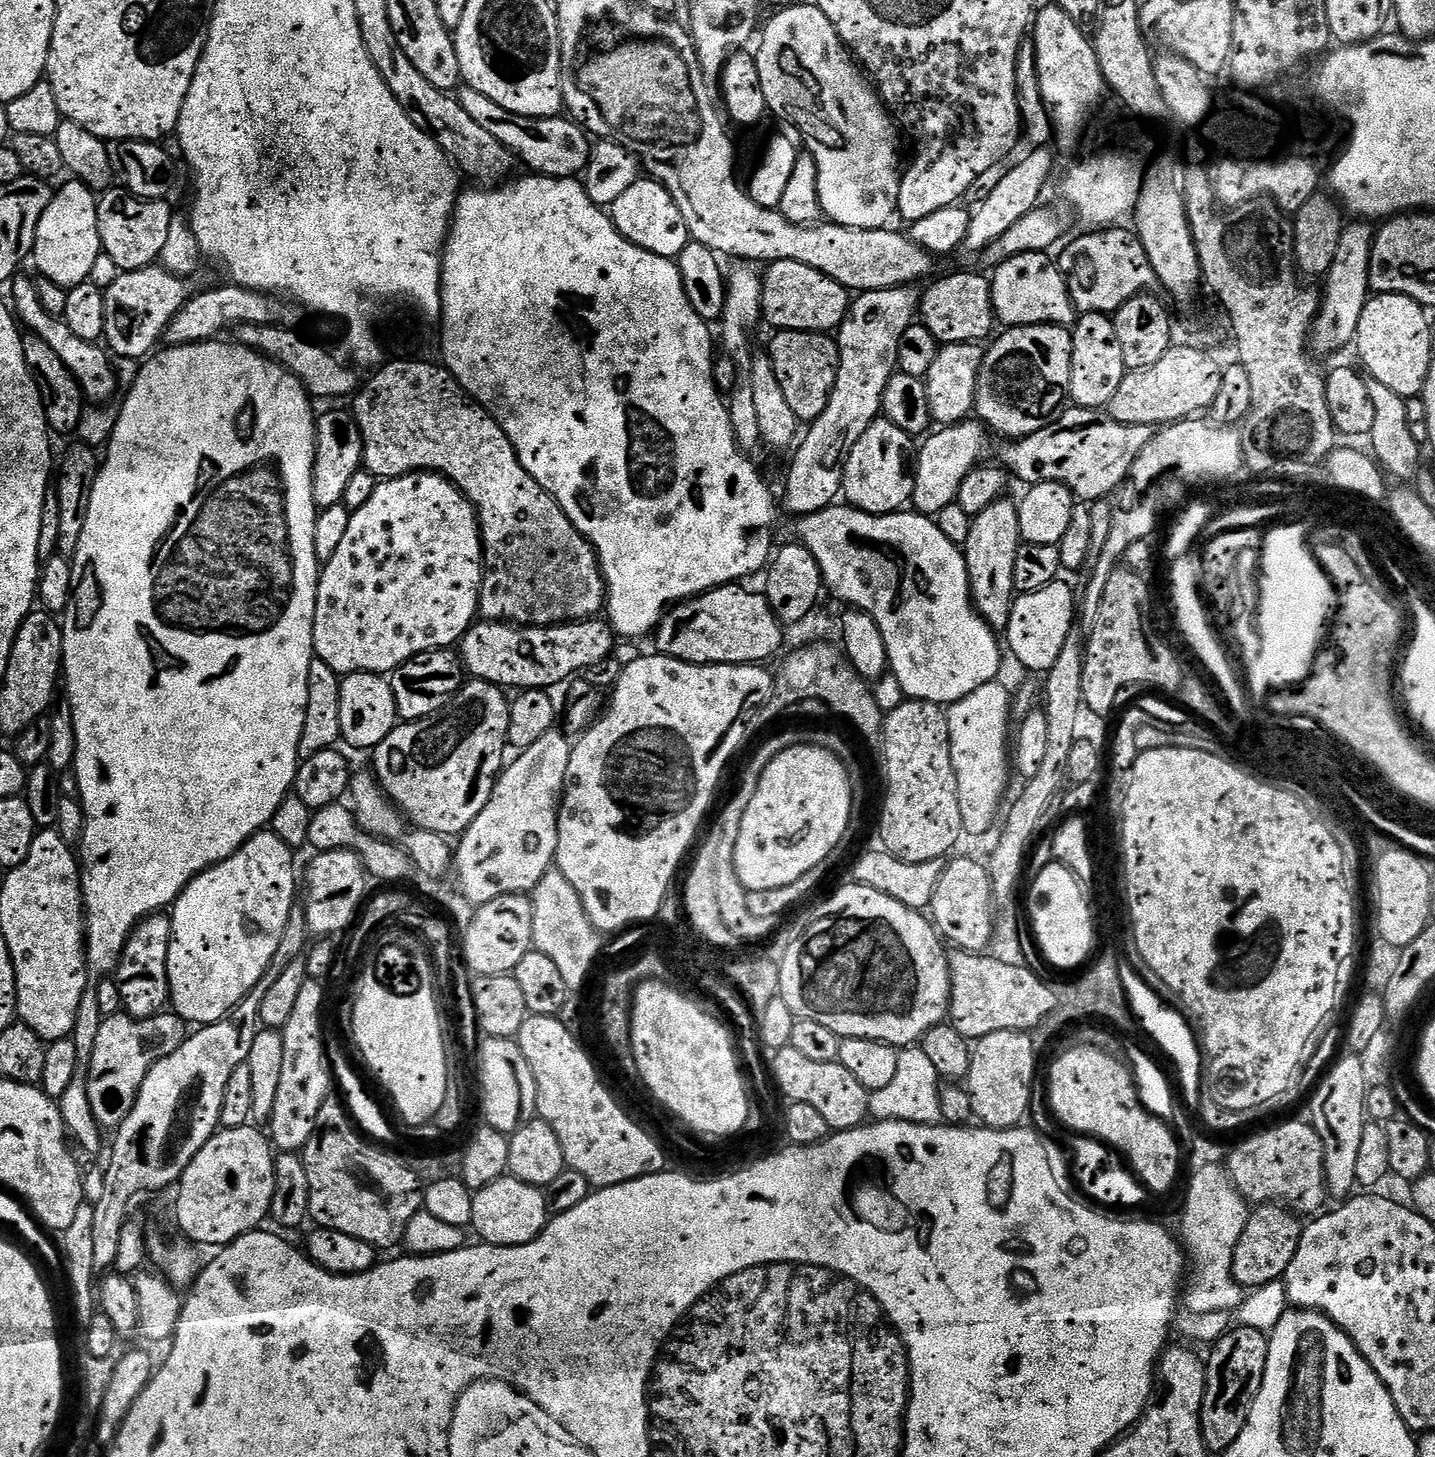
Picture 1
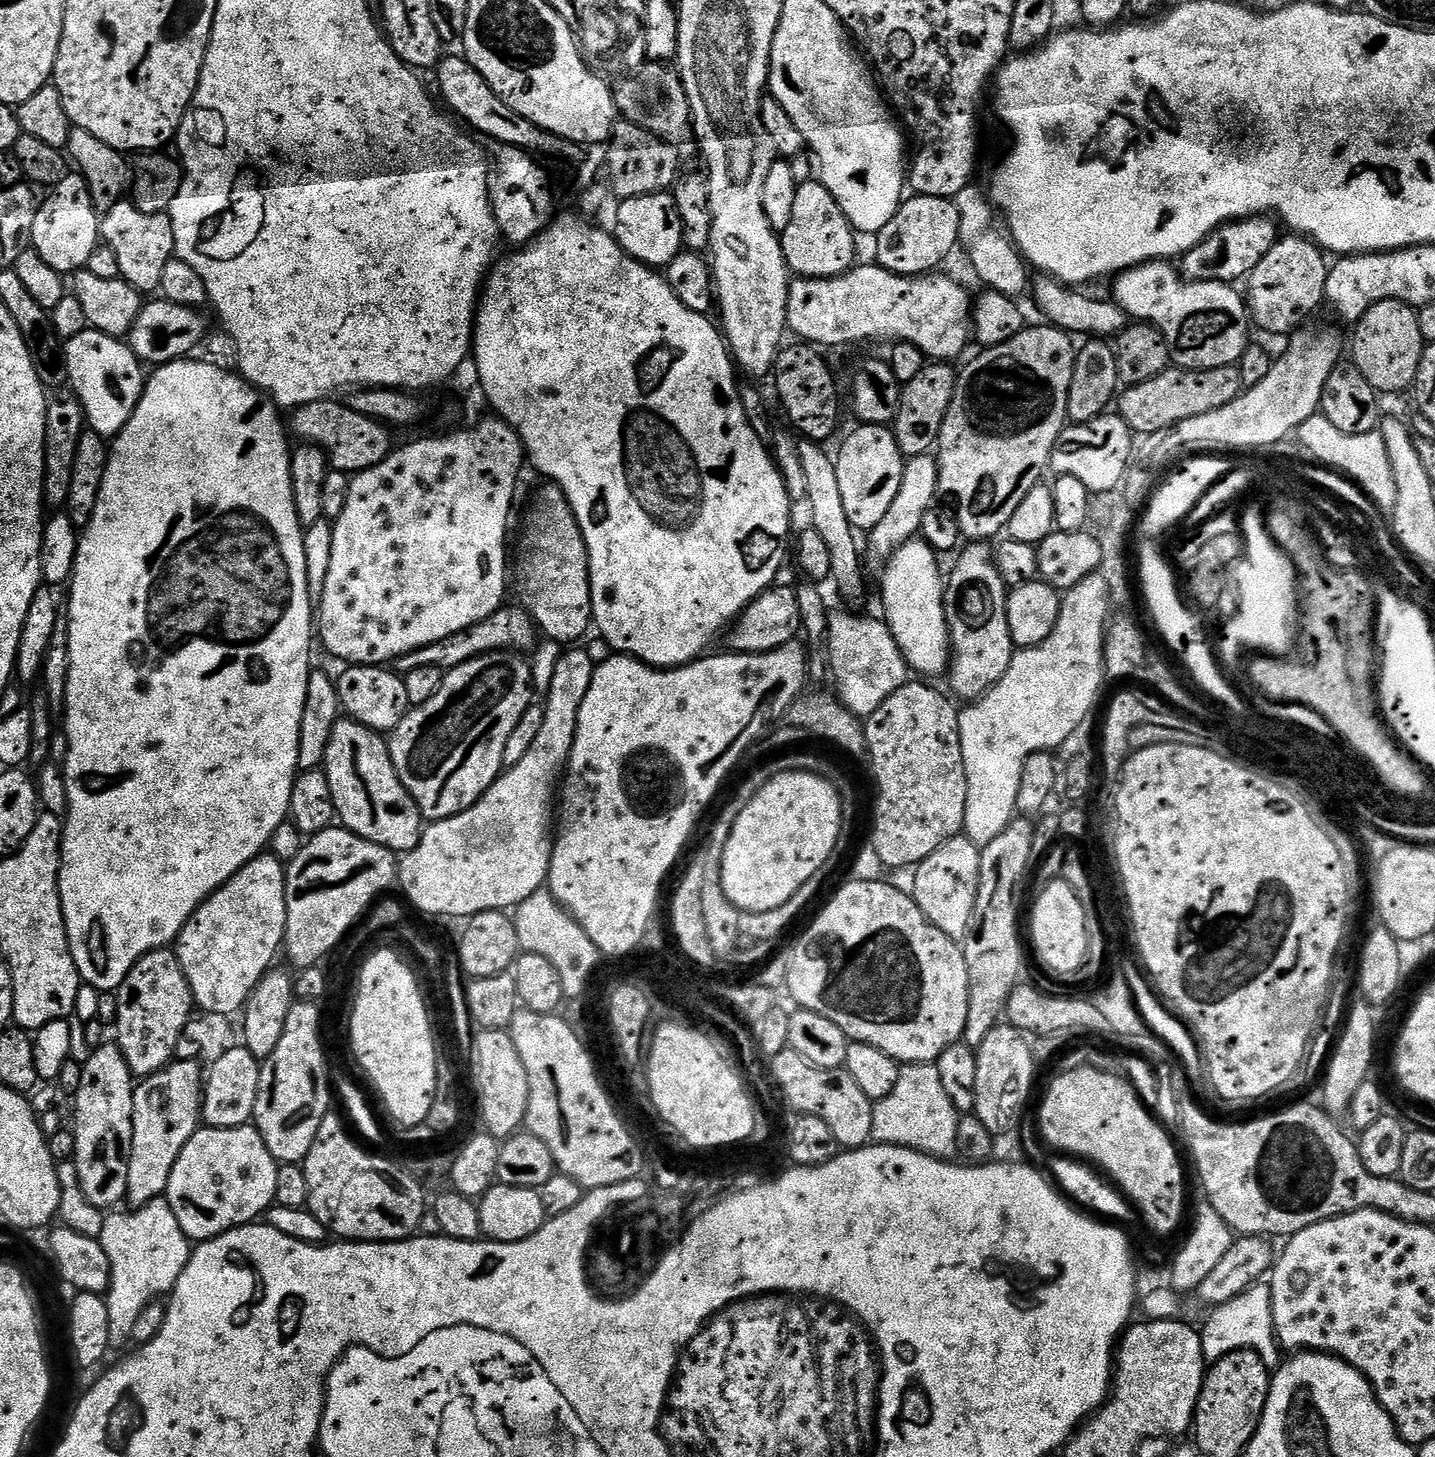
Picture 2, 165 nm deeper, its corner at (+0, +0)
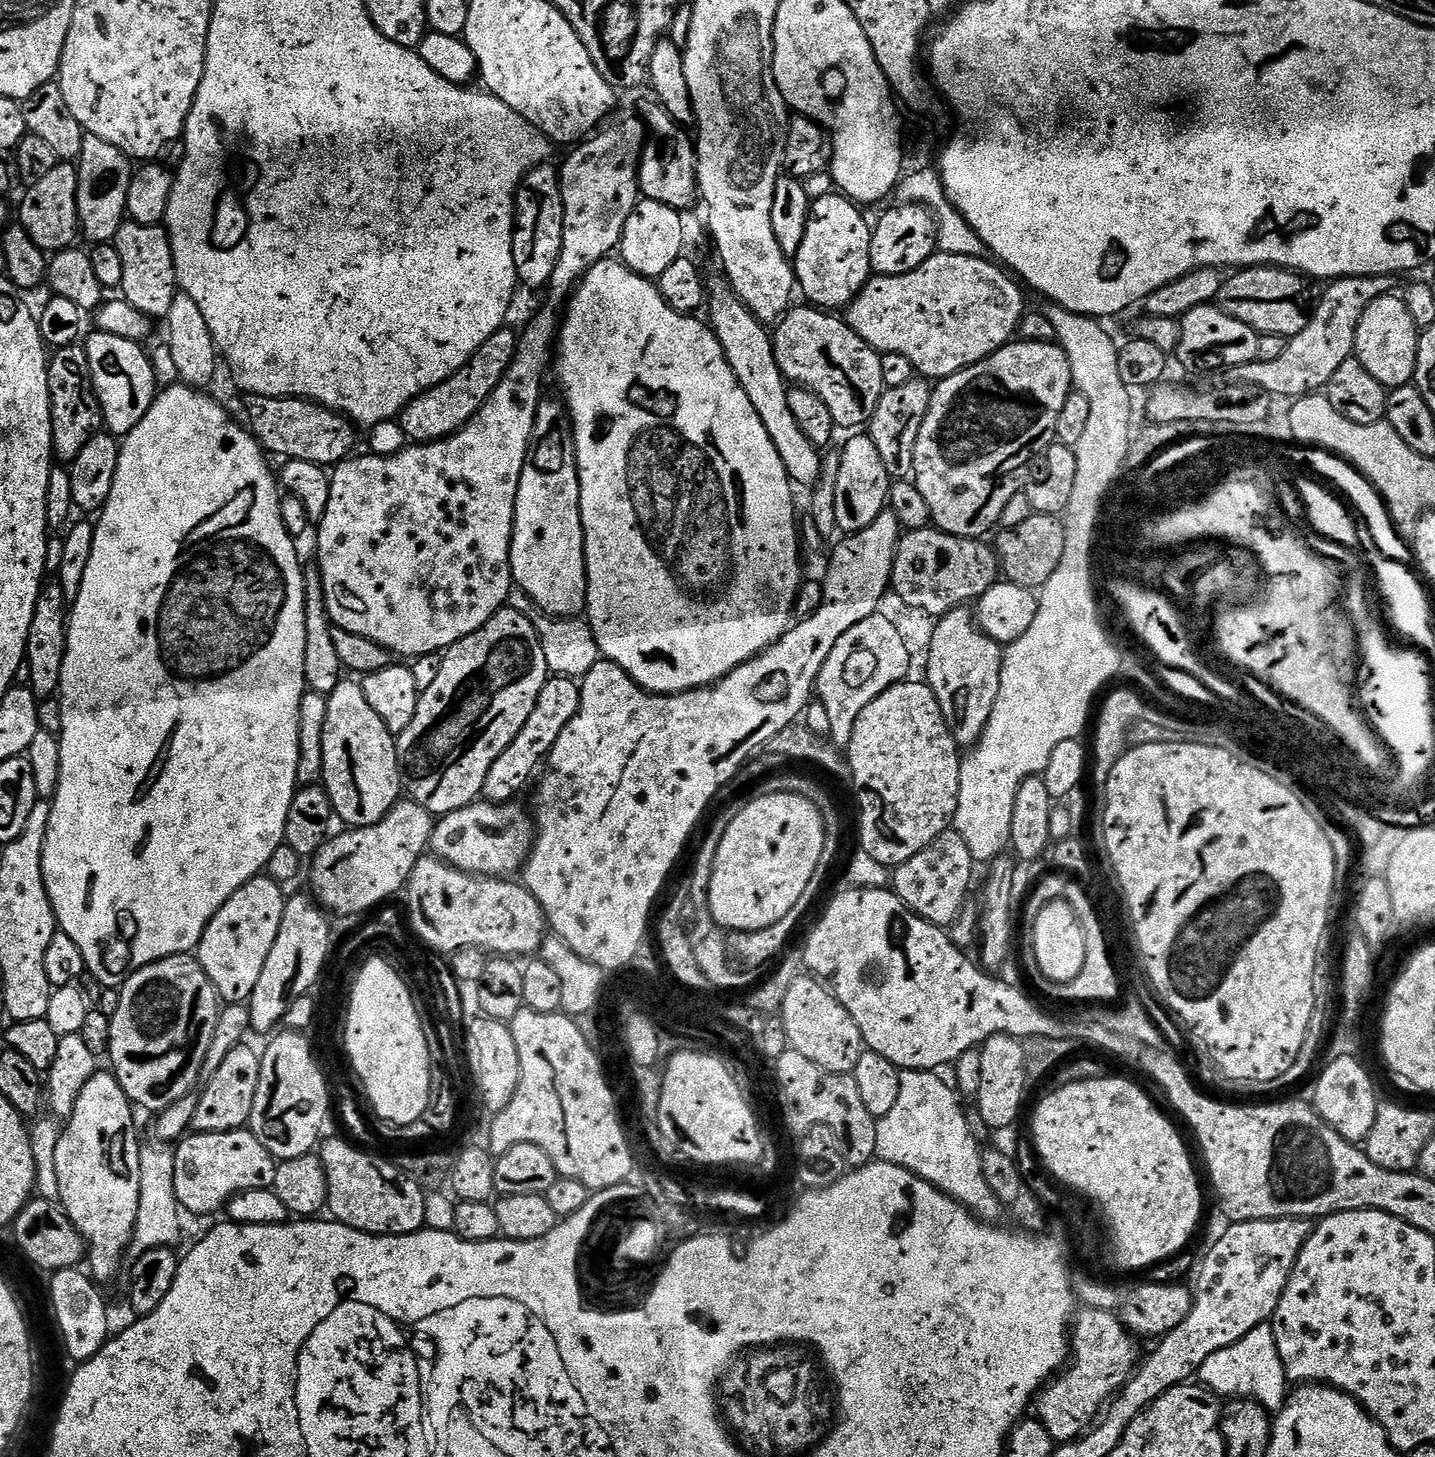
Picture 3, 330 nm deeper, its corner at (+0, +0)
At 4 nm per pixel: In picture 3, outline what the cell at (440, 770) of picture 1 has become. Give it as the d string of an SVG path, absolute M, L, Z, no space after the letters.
M511 610L497 612L481 628L474 630L474 634L462 638L457 644L453 644L451 648L447 649L442 656L442 670L438 670L433 684L421 691L420 701L414 714L414 722L410 722L410 726L406 726L406 730L402 730L395 737L397 762L400 763L400 771L403 772L403 783L406 785L407 795L422 805L434 818L449 816L452 812L477 803L482 786L486 782L486 774L490 774L490 766L494 766L498 754L502 754L502 750L506 750L506 746L510 746L510 742L514 742L514 738L518 738L518 730L522 730L522 726L526 726L526 718L530 718L530 714L534 711L534 702L538 702L538 694L542 694L542 686L546 686L549 675L546 654L542 654L542 642L539 634L534 630L530 618Z

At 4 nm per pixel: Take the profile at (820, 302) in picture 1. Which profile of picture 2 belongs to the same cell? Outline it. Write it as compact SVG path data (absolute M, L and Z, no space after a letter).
M875 262L862 264L843 276L793 279L788 286L787 331L824 350L863 340L905 340L921 348L929 361L956 362L974 332L974 300L967 290L941 274L899 276Z

